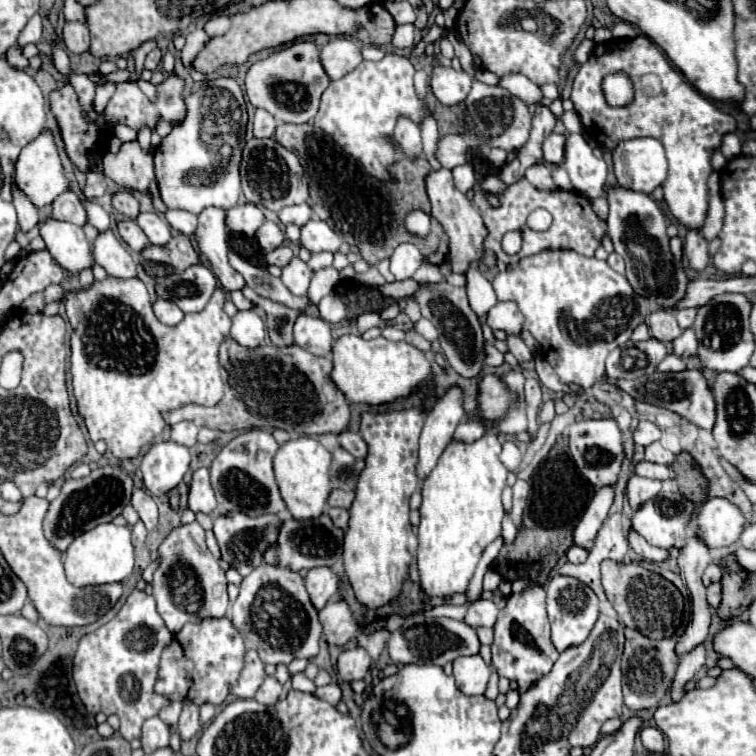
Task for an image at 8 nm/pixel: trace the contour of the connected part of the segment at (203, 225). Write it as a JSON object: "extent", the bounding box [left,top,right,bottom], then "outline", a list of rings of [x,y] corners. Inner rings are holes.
{"extent":[193,207,245,291],"outline":[[[207,207],[203,213],[197,215],[197,229],[193,233],[195,245],[201,253],[201,257],[211,265],[209,269],[219,279],[221,287],[225,291],[235,291],[245,285],[243,277],[229,265],[227,261],[227,211]]]}

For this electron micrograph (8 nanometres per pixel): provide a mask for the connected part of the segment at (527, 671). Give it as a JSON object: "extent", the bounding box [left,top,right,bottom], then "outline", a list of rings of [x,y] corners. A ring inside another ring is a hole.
{"extent":[491,585,559,693],"outline":[[[527,585],[521,593],[511,593],[507,605],[501,609],[499,619],[493,627],[491,663],[499,677],[507,677],[517,683],[517,691],[525,693],[539,677],[545,677],[559,653],[551,643],[549,619],[545,611],[545,589],[541,585]]]}

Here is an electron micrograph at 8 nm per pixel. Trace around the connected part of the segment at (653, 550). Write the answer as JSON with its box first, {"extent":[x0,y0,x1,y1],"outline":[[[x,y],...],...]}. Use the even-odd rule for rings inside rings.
{"extent":[629,531,669,563],"outline":[[[629,531],[629,545],[631,549],[645,561],[653,561],[653,563],[661,563],[665,559],[669,559],[669,551],[667,549],[659,549],[659,547],[653,547],[649,545],[639,533],[635,531]]]}

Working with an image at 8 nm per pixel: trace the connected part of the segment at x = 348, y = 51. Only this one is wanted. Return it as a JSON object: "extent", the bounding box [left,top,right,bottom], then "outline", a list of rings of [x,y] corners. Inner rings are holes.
{"extent":[321,37,363,79],"outline":[[[337,37],[321,49],[321,63],[331,79],[339,79],[353,71],[363,61],[359,45],[349,37]]]}

